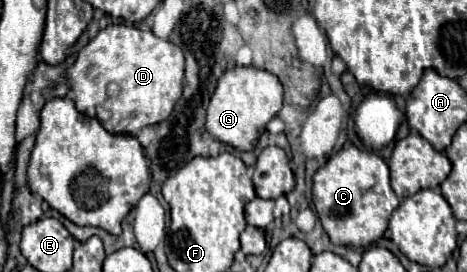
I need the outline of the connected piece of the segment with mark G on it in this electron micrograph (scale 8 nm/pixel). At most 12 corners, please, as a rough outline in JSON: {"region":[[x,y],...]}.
{"region":[[232,67],[206,109],[206,131],[252,151],[282,107],[276,75]]}

